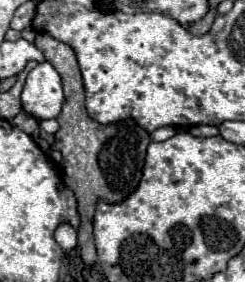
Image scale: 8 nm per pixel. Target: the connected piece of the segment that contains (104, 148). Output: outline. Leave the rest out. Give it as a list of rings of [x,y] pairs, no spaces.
[[[37,33],[35,47],[45,55],[45,59],[57,69],[57,73],[63,79],[65,103],[63,103],[61,115],[57,117],[61,129],[55,133],[55,149],[63,155],[61,173],[79,201],[81,225],[77,233],[79,233],[81,259],[83,263],[93,265],[97,261],[97,253],[93,251],[93,245],[91,245],[91,221],[95,213],[95,203],[99,199],[107,203],[117,203],[135,191],[141,179],[145,153],[147,153],[147,145],[151,143],[151,137],[135,121],[117,121],[111,125],[95,123],[85,109],[83,79],[81,79],[81,71],[79,71],[73,49],[67,43],[47,33]]]

